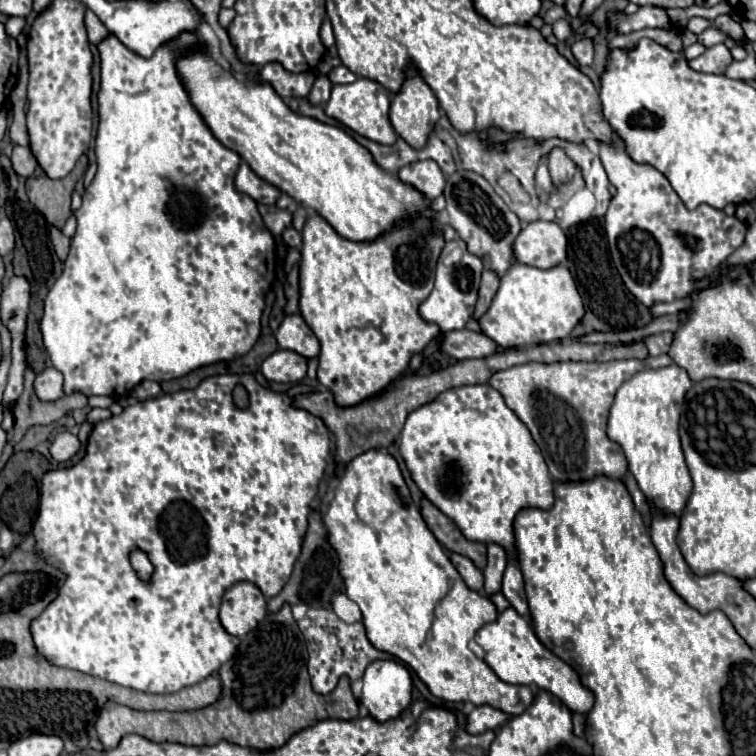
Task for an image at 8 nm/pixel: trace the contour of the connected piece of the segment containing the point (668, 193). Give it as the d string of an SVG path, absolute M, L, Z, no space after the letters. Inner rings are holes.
M614 137L612 143L598 141L598 147L608 179L618 189L606 211L610 255L626 289L640 303L650 307L658 301L686 297L692 291L694 279L714 273L744 243L746 225L742 221L708 205L688 211L668 179L652 165L636 163L626 153L620 137ZM682 235L694 235L698 239L698 253L684 245Z

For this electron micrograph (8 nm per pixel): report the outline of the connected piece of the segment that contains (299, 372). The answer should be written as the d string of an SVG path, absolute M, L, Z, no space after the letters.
M278 349L264 359L260 371L268 381L276 383L300 381L306 375L306 359L294 351Z

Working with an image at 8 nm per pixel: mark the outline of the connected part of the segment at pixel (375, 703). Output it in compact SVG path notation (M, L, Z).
M394 659L372 661L364 673L362 703L378 721L396 719L412 703L412 675Z

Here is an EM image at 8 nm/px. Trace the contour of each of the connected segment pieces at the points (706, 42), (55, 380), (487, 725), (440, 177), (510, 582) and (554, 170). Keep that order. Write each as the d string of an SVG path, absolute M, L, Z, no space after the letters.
M710 27L698 35L697 40L706 48L709 48L720 42L724 42L725 34L715 27Z
M50 367L36 375L34 391L40 401L56 401L56 399L64 397L62 383L64 383L64 377L60 377L60 373L56 373L56 369Z
M480 705L474 707L472 713L468 715L468 731L470 733L484 733L488 729L496 729L500 725L504 725L510 719L510 715L506 715L500 709L494 709L490 705Z
M416 161L400 169L400 179L408 185L412 185L416 191L424 195L424 199L432 201L438 195L442 195L444 189L444 173L436 165L436 161Z
M510 563L504 571L502 579L502 595L510 601L510 605L520 613L528 613L528 601L524 597L524 579L520 577L520 569L516 569L514 563Z
M554 147L550 153L550 175L554 185L568 183L574 173L576 173L574 161L564 153L562 147Z

